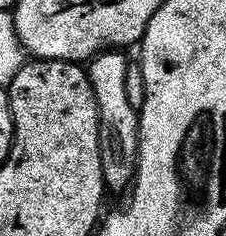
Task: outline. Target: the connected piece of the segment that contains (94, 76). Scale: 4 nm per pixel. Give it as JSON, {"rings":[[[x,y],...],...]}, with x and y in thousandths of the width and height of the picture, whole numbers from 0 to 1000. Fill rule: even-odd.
{"rings":[[[473,216],[398,246],[381,314],[407,352],[407,403],[425,403],[434,458],[434,585],[442,589],[442,708],[473,805],[553,822],[593,780],[611,725],[611,466],[566,436],[549,373],[549,318],[566,271],[562,229]]]}

